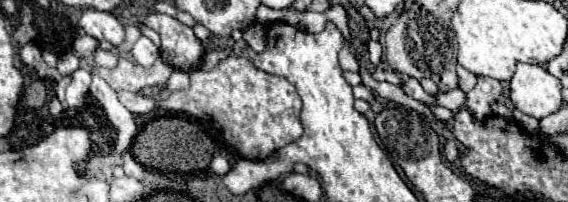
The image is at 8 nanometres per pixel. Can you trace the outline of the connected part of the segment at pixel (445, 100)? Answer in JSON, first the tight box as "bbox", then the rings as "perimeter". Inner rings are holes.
{"bbox":[438,88,466,112],"perimeter":[[[460,88],[444,92],[444,94],[438,94],[438,104],[444,106],[444,108],[450,108],[452,112],[458,112],[466,104],[466,94]]]}

